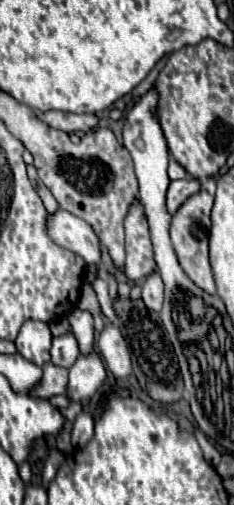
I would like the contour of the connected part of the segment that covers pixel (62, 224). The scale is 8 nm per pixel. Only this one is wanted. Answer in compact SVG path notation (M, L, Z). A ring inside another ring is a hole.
M58 209L52 215L48 213L46 215L46 231L48 231L48 237L56 245L82 255L88 265L98 265L98 261L100 261L98 235L80 217L72 215L64 209Z

